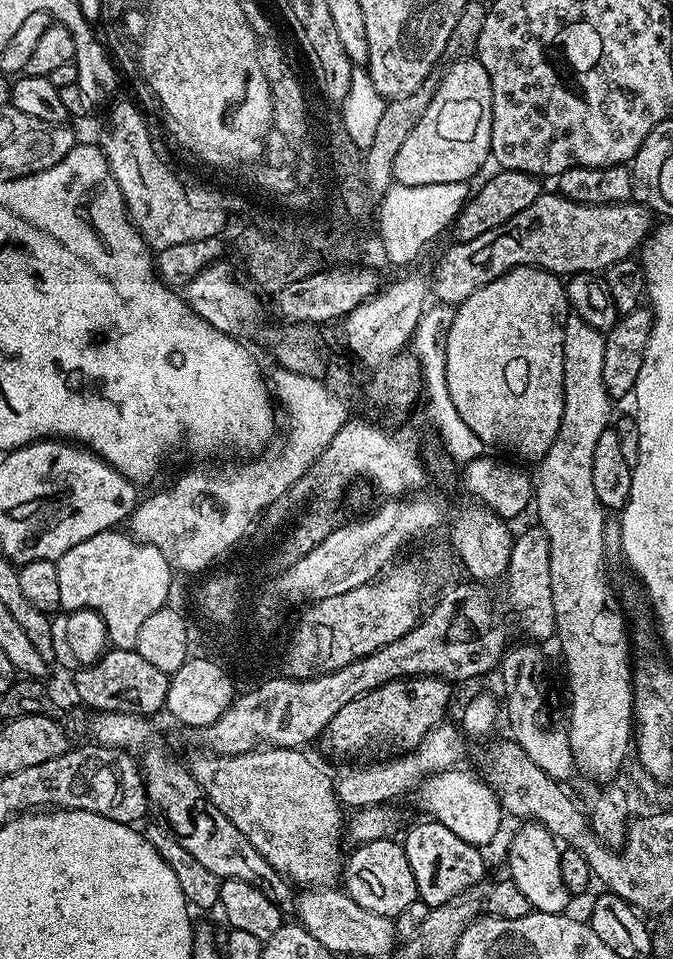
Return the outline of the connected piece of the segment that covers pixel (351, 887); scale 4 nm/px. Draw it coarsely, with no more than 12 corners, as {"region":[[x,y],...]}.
{"region":[[403,843],[351,850],[342,884],[362,910],[395,918],[418,899]]}

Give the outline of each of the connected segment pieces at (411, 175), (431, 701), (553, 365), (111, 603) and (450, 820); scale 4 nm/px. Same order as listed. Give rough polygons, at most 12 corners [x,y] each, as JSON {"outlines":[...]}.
{"outlines":[[[452,60],[392,159],[402,186],[468,182],[489,163],[492,83]],[[407,676],[347,702],[322,733],[348,756],[414,749],[445,719],[453,685]],[[515,268],[453,311],[446,386],[489,449],[562,422],[566,284]],[[124,530],[56,561],[60,608],[105,620],[112,648],[169,603],[174,569]],[[479,775],[427,776],[416,804],[462,842],[485,846],[502,809]]]}

